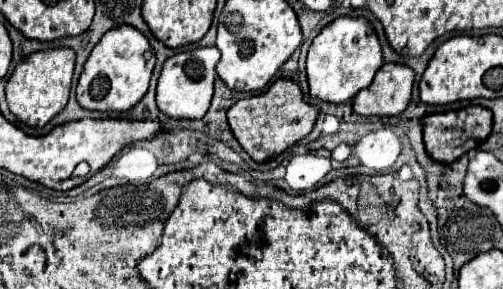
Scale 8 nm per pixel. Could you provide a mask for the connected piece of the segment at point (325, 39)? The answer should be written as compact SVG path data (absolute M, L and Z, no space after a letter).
M338 17L328 27L320 31L320 35L312 41L306 59L306 75L310 97L326 103L346 103L358 91L366 89L376 71L384 65L380 41L372 29L372 25L364 17Z

